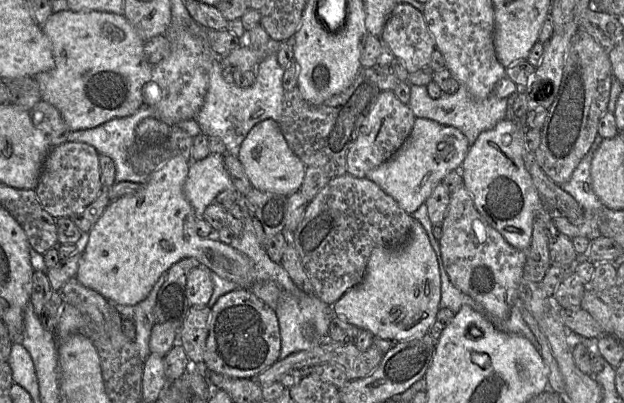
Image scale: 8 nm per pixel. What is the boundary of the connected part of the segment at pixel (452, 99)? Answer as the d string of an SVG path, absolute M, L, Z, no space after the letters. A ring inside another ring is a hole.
M410 85L409 108L417 118L426 118L442 125L449 125L459 129L468 139L470 146L479 134L492 129L499 121L507 117L507 99L498 98L494 92L484 99L476 99L470 95L464 85L459 86L453 94L442 93L438 99L432 99L427 91L427 86Z

